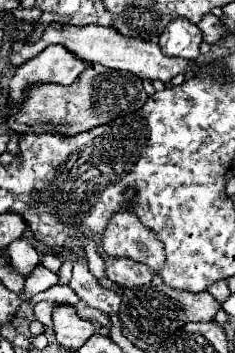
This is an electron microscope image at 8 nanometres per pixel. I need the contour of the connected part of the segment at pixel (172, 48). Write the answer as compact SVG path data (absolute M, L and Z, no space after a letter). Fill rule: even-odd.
M176 19L168 23L168 27L158 39L158 45L164 53L168 53L168 57L194 59L200 55L198 51L200 41L202 41L202 35L196 25L188 23L186 19Z

